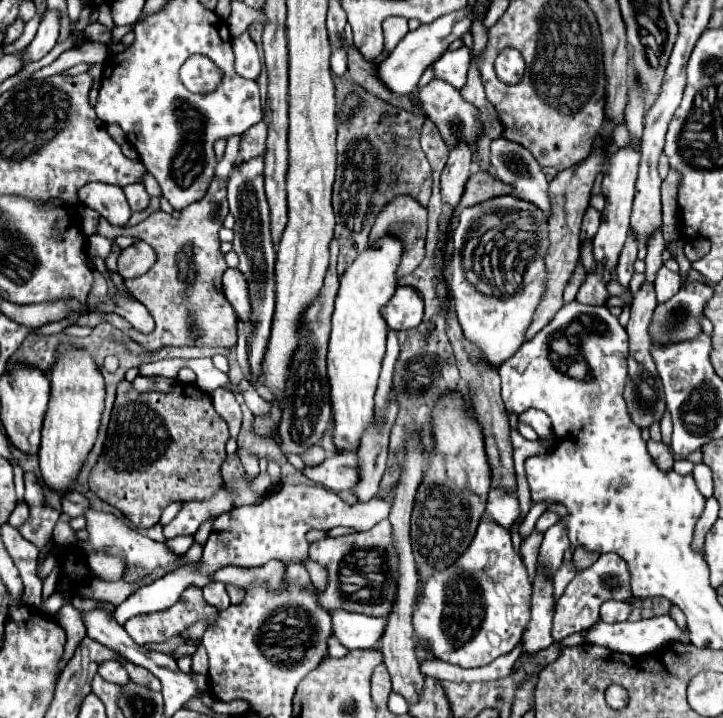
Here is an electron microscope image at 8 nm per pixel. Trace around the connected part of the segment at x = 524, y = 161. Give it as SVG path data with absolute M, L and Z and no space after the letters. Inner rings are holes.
M496 138L490 144L490 162L492 162L492 172L494 178L498 178L500 182L512 186L512 194L538 206L538 210L542 210L546 214L546 220L550 220L550 196L548 196L548 180L542 172L542 168L538 166L536 158L524 148L518 146L516 142L508 142L504 138Z

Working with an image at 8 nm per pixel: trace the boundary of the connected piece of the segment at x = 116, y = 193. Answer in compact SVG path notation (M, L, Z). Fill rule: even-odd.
M100 182L98 184L86 184L78 192L78 200L84 206L100 212L102 218L106 218L112 226L118 226L118 228L126 228L130 214L132 214L122 188L118 188L118 186L100 184Z

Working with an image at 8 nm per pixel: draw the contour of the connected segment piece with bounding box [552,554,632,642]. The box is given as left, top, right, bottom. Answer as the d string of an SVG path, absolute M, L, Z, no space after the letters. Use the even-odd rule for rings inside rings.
M602 554L592 566L580 570L572 582L566 586L564 594L556 602L556 614L552 624L552 638L554 642L574 634L588 630L594 622L598 622L598 612L602 602L606 600L618 600L628 602L630 596L630 570L626 570L626 562L618 558L616 554Z

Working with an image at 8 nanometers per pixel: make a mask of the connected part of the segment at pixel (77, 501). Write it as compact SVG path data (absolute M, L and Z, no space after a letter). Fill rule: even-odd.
M66 492L64 496L62 496L62 512L66 512L68 516L84 516L84 512L86 512L86 508L88 508L88 500L80 494L80 492Z

